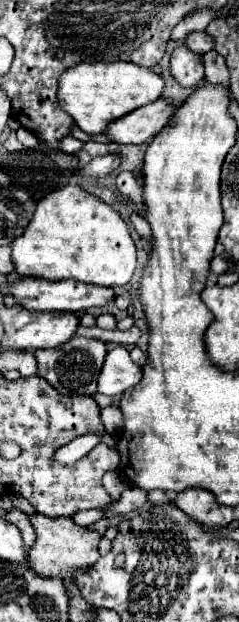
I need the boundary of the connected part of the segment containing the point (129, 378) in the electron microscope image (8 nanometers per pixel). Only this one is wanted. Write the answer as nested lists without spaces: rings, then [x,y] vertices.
[[[118,346],[106,354],[102,372],[98,376],[98,392],[106,396],[124,394],[142,380],[142,368],[130,360],[124,346]]]

